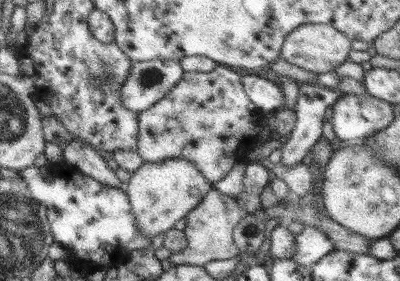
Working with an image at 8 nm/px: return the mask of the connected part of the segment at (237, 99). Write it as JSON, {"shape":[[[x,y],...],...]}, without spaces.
{"shape":[[[217,64],[213,71],[184,72],[177,85],[155,105],[138,114],[137,151],[144,162],[187,158],[209,181],[225,178],[235,165],[259,146],[265,113],[246,94],[242,71]]]}

